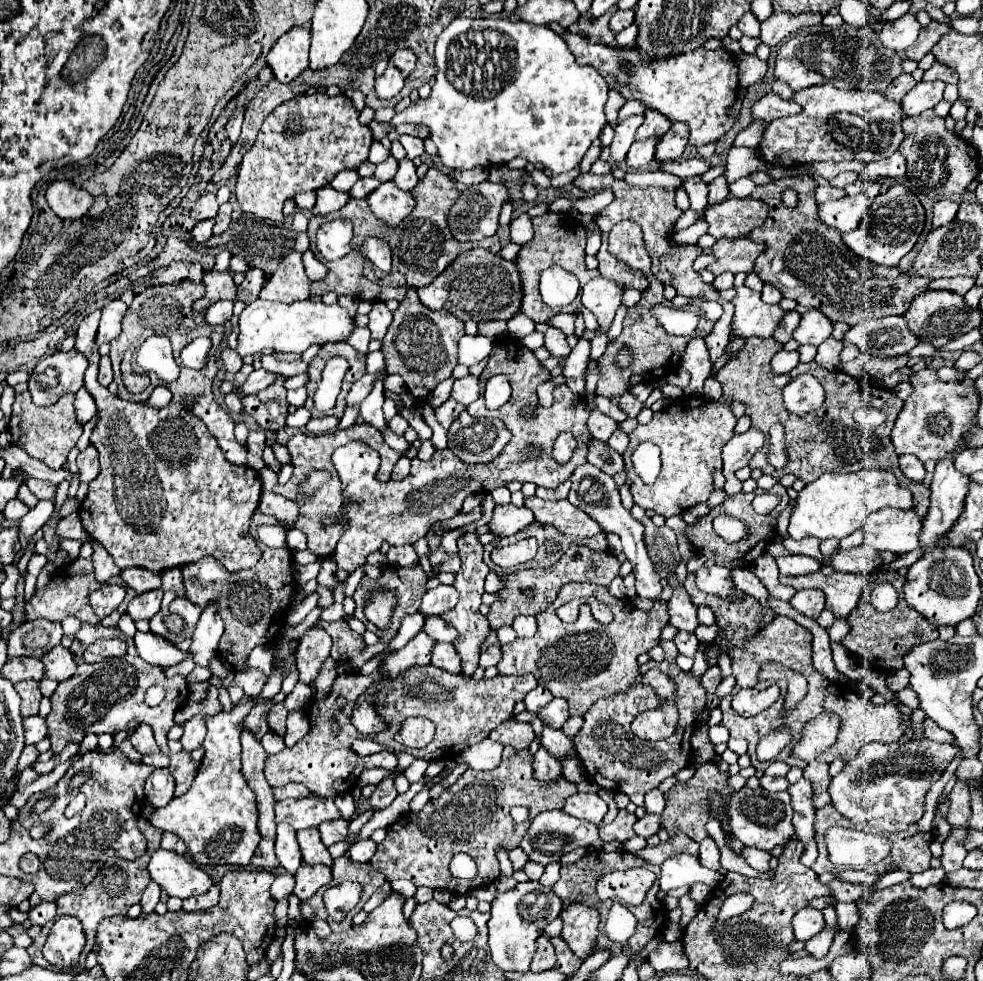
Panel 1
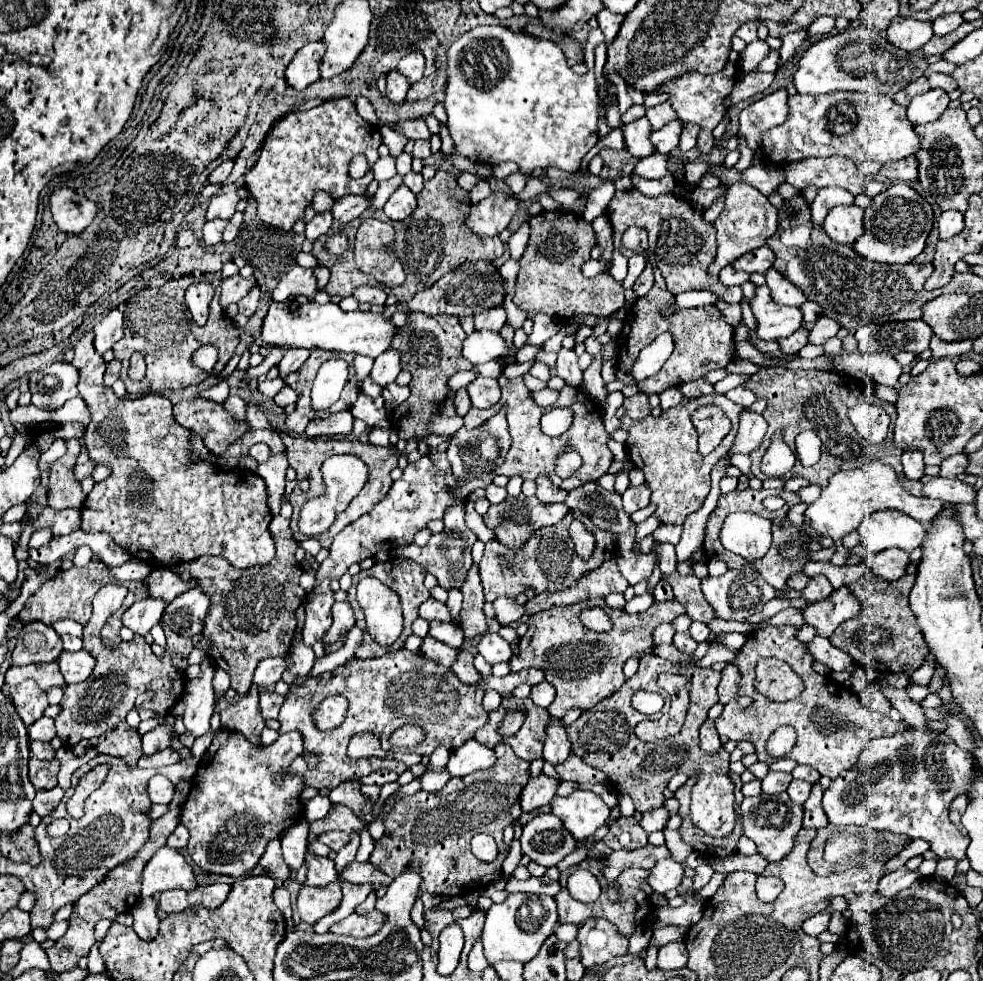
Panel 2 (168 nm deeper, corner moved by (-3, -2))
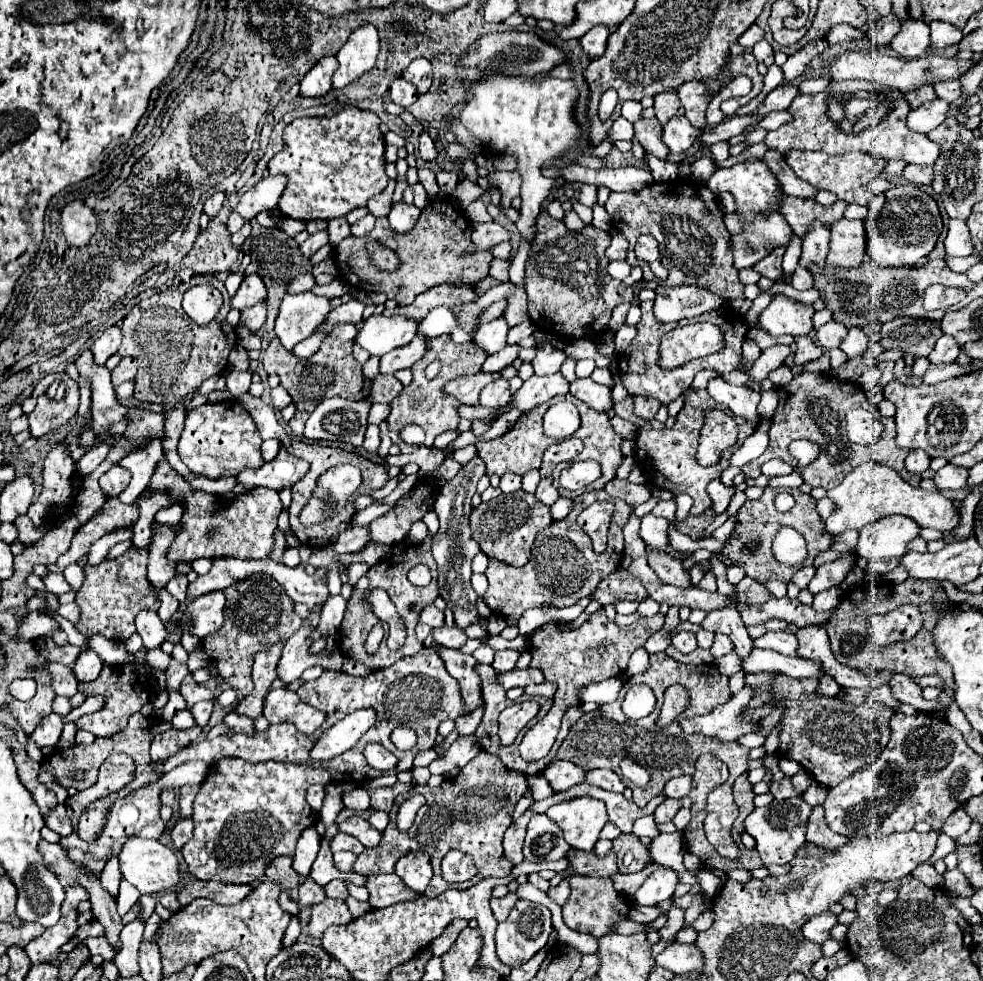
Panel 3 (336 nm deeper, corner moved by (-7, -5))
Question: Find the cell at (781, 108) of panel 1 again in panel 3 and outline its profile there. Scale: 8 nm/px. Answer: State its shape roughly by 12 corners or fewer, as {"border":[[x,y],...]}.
{"border":[[792,83],[770,91],[754,117],[784,111],[798,95]]}

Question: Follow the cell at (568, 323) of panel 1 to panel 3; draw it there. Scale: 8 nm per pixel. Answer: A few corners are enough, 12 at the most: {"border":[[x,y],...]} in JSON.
{"border":[[506,345],[484,361],[484,373],[496,373],[518,359],[520,345]]}

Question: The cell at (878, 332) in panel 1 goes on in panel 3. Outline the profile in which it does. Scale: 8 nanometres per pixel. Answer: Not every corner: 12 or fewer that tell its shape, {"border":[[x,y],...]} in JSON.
{"border":[[900,317],[882,325],[880,345],[928,357],[940,323]]}

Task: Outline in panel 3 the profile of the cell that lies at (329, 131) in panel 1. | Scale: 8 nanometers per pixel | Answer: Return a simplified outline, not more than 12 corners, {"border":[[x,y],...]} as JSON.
{"border":[[346,105],[300,117],[278,209],[336,219],[386,189],[384,135]]}

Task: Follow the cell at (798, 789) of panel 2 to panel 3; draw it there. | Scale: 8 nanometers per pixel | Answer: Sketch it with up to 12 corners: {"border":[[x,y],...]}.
{"border":[[806,771],[792,777],[792,785],[798,795],[808,789],[812,783]]}

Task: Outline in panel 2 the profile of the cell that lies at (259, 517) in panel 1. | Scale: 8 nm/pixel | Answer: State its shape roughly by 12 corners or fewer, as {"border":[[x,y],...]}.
{"border":[[278,514],[276,556],[236,570],[182,564],[212,606],[210,656],[244,696],[268,656],[290,650],[304,602],[296,540]]}

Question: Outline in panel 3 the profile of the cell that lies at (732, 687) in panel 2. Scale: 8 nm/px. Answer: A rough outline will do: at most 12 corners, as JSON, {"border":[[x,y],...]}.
{"border":[[746,673],[744,683],[754,691],[748,707],[772,699],[772,673]]}

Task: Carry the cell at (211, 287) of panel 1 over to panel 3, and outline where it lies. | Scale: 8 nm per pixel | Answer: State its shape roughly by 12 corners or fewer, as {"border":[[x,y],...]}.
{"border":[[244,277],[230,307],[242,311],[266,299],[262,279]]}

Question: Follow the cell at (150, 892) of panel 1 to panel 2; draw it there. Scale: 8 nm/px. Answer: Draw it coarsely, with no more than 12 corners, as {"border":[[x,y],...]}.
{"border":[[142,898],[132,910],[140,940],[158,936],[156,902]]}

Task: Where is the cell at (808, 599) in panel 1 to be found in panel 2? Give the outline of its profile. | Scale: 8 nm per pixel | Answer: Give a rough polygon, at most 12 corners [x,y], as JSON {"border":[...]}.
{"border":[[810,578],[802,590],[802,598],[810,604],[828,598],[832,584],[828,578]]}

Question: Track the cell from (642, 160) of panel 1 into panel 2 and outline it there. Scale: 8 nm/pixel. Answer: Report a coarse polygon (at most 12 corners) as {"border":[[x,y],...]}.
{"border":[[682,120],[652,132],[656,152],[670,154],[678,146]]}

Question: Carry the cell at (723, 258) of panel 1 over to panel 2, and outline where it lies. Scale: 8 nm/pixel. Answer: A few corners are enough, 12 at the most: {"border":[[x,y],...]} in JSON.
{"border":[[762,246],[732,266],[764,274],[774,264],[774,252]]}

